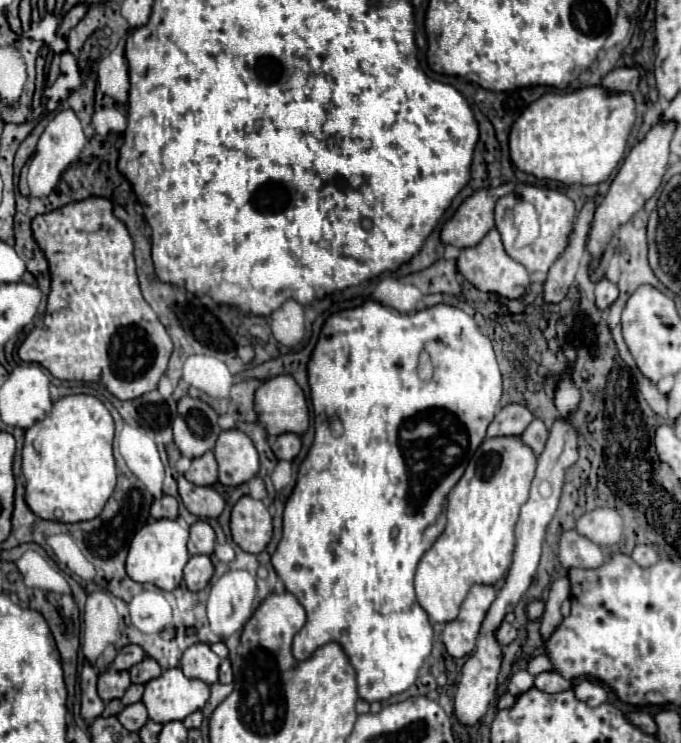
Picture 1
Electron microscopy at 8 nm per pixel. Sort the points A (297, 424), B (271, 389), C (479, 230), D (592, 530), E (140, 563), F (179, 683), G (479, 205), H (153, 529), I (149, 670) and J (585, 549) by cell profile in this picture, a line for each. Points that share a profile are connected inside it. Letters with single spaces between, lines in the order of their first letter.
A B
C G
D
E H
F
I
J

